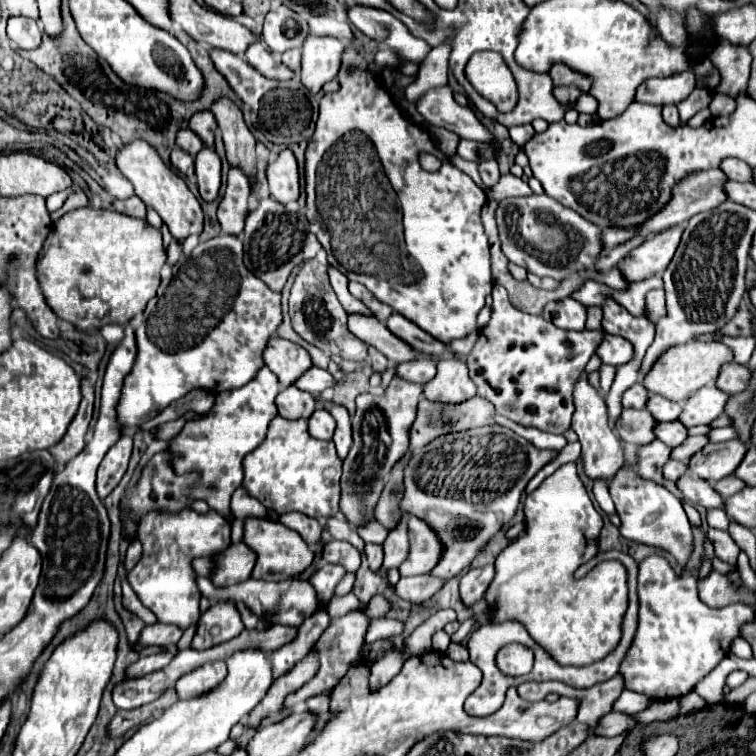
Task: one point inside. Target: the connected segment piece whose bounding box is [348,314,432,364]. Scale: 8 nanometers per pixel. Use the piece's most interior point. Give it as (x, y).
(371, 331)

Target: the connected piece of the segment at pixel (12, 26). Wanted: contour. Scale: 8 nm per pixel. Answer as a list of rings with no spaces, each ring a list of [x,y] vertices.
[[[12,16],[8,20],[8,36],[22,50],[38,48],[40,40],[42,40],[42,32],[40,32],[36,20],[26,18],[26,16]]]

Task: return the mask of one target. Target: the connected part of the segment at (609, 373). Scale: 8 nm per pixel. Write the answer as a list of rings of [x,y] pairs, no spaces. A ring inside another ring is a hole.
[[[606,364],[600,366],[600,388],[602,388],[604,394],[610,390],[612,382],[614,382],[614,374],[616,374],[616,368],[606,366]]]

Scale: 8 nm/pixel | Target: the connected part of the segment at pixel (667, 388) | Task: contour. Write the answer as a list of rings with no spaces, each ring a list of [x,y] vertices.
[[[686,342],[682,346],[668,348],[660,356],[660,360],[646,374],[644,386],[648,388],[650,394],[660,394],[660,396],[670,398],[674,402],[684,402],[686,398],[690,398],[690,394],[694,394],[702,386],[714,384],[716,378],[718,378],[718,374],[720,374],[720,368],[726,362],[732,362],[732,358],[734,358],[732,350],[728,350],[728,346],[724,346],[722,342],[712,342],[712,344]]]

